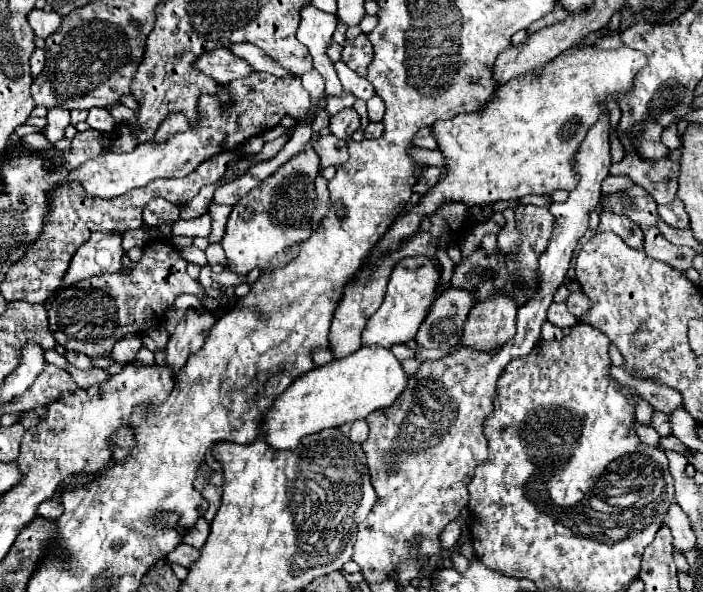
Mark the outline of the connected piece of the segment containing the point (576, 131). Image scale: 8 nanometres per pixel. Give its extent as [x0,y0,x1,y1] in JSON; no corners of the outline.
[376,45,646,249]

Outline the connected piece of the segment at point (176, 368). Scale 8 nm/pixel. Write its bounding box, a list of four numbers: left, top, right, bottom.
[166,309,214,377]

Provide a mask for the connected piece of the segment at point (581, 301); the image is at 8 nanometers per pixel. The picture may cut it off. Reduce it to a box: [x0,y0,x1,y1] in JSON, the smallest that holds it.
[566,291,590,317]

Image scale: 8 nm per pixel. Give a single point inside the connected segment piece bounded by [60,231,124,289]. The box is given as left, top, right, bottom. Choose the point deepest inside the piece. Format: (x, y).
(103, 253)

